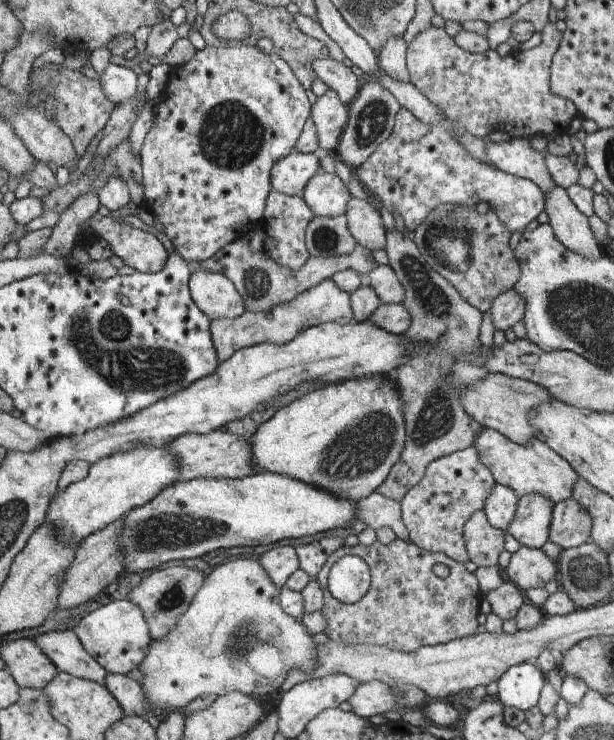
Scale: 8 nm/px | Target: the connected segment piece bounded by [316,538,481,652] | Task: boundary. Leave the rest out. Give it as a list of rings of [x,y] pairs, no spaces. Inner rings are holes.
[[[395,539],[389,544],[383,544],[376,540],[371,545],[364,545],[358,543],[356,546],[351,547],[349,545],[342,544],[341,547],[328,558],[326,564],[322,567],[322,570],[317,574],[317,582],[322,588],[324,596],[324,606],[321,612],[326,614],[328,618],[328,623],[330,620],[336,620],[338,618],[332,618],[332,616],[338,616],[336,612],[346,612],[342,604],[336,602],[336,598],[332,596],[330,590],[328,590],[328,574],[330,574],[330,569],[340,558],[348,555],[358,555],[362,560],[366,561],[366,564],[372,570],[372,584],[376,586],[370,586],[368,592],[362,597],[362,602],[357,602],[360,608],[366,610],[366,622],[368,624],[378,624],[378,630],[368,632],[366,630],[360,634],[360,640],[358,642],[372,642],[376,645],[388,646],[388,648],[398,649],[402,652],[414,652],[420,647],[434,646],[438,644],[446,644],[454,639],[464,638],[466,636],[472,636],[478,633],[478,610],[480,610],[480,589],[478,588],[478,580],[476,580],[476,575],[468,571],[468,568],[464,566],[464,563],[452,560],[448,558],[444,553],[430,554],[430,551],[420,548],[417,544],[412,544],[412,542],[404,542],[404,540]],[[436,562],[442,562],[442,564],[448,566],[450,573],[446,578],[440,578],[432,572],[432,578],[430,578],[430,568],[436,564]]]

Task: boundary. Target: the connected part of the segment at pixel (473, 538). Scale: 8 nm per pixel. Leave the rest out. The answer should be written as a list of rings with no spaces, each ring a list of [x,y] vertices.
[[[483,510],[474,512],[464,528],[469,560],[478,567],[497,566],[498,556],[504,550],[504,534],[505,530],[490,524]]]

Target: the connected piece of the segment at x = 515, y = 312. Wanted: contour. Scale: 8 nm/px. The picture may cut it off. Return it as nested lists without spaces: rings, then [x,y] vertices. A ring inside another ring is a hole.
[[[515,289],[502,292],[500,296],[497,296],[496,302],[493,303],[492,310],[490,310],[495,330],[504,331],[523,320],[524,313],[524,298]]]

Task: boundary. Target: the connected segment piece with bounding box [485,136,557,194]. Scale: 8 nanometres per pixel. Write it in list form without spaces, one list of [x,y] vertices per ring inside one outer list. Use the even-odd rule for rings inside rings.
[[[512,137],[508,142],[486,139],[486,158],[497,169],[512,176],[530,179],[548,194],[557,184],[549,171],[546,150],[536,151],[528,137]]]

